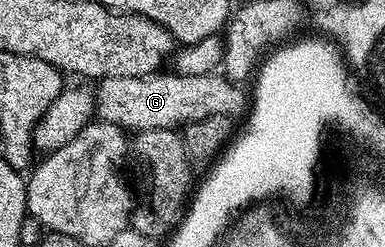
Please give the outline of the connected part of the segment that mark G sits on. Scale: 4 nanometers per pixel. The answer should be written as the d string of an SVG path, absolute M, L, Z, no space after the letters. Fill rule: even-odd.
M158 71L155 73L150 73L147 77L102 77L100 78L99 84L101 86L96 86L95 89L95 113L98 118L102 117L109 125L118 125L121 129L133 129L132 131L140 131L143 129L171 129L174 127L184 126L190 121L202 121L208 117L214 117L215 115L223 115L224 117L230 116L234 119L241 119L246 116L247 113L247 93L245 93L240 84L234 80L230 80L225 75L206 75L204 77L182 77L176 72L170 71L170 73L165 73L166 71Z

